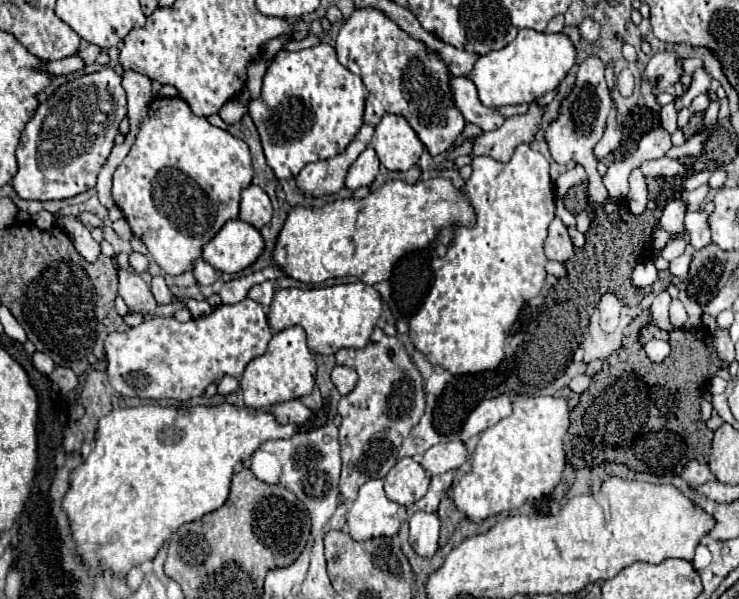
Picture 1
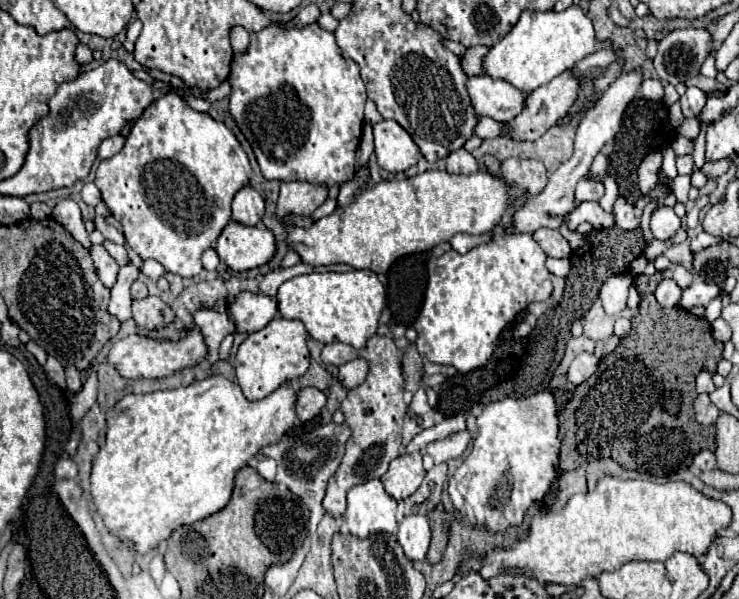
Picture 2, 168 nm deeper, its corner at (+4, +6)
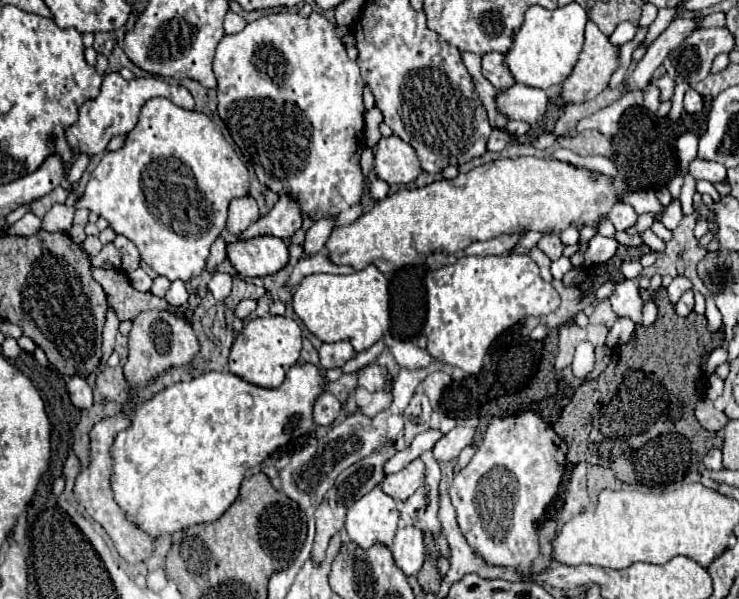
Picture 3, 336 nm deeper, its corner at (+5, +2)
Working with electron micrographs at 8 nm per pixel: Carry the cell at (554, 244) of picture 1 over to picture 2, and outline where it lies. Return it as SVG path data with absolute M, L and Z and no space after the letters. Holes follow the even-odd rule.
M538 229L534 231L534 239L538 241L538 245L544 249L544 253L548 257L570 257L572 249L568 245L568 241L560 235L558 229Z

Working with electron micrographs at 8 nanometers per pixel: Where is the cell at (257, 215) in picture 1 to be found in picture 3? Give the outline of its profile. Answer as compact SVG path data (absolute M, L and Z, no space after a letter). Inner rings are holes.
M239 197L233 199L229 205L229 217L227 217L227 231L231 235L239 235L243 233L251 223L255 223L259 219L259 207L255 203L253 197Z

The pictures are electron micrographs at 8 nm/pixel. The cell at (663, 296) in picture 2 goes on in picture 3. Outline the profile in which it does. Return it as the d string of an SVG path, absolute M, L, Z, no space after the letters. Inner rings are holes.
M675 277L675 279L671 281L669 289L667 289L671 303L677 303L677 301L679 301L679 297L681 297L685 291L689 291L691 287L693 287L693 285L691 285L691 281L689 281L687 277Z

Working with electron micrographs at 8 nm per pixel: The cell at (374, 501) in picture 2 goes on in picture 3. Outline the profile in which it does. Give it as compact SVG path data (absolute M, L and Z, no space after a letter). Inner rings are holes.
M375 487L363 495L349 511L345 529L353 543L361 549L369 549L375 543L389 547L397 533L399 511L393 497Z

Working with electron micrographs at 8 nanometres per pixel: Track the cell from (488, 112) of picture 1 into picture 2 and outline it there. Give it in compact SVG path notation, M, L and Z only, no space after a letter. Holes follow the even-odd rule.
M488 75L468 77L466 89L478 117L508 121L524 107L524 93L506 81L492 81Z

